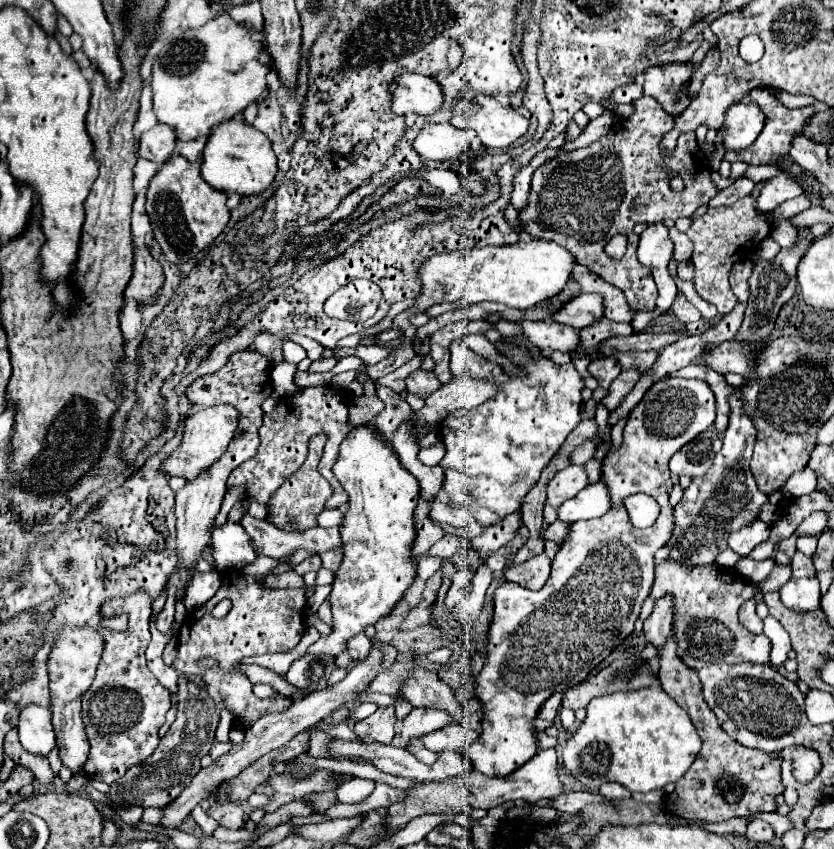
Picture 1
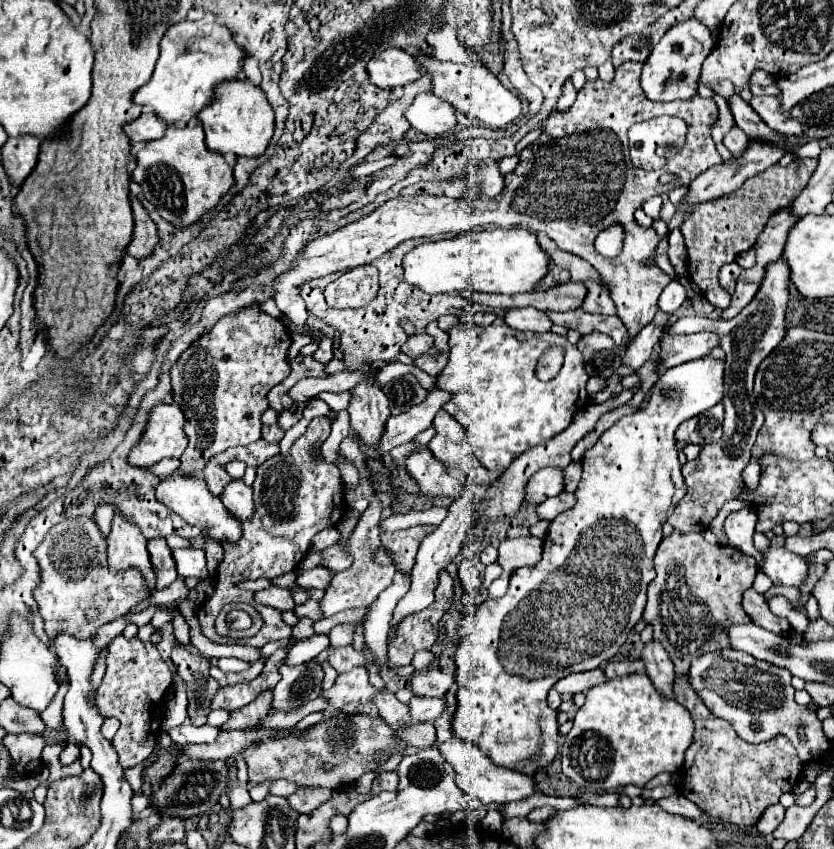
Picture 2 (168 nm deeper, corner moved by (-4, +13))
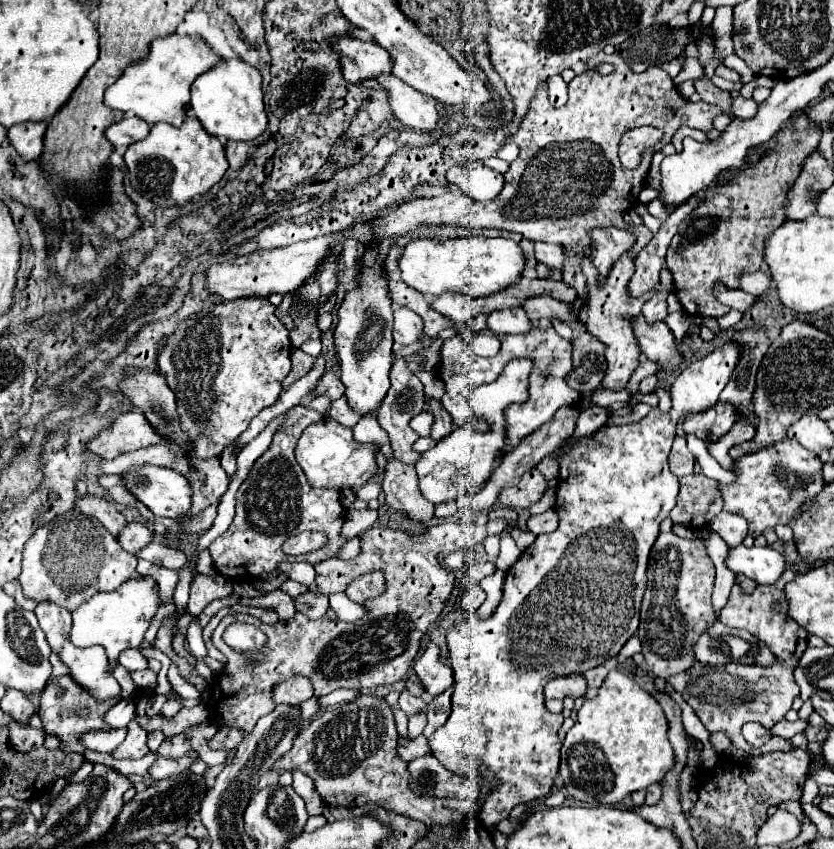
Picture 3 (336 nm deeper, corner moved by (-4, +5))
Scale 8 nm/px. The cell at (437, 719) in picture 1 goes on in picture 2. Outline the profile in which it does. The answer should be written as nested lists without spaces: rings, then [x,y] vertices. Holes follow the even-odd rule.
[[[424,669],[412,675],[412,691],[420,697],[444,697],[448,687],[454,683],[454,677],[442,669]]]

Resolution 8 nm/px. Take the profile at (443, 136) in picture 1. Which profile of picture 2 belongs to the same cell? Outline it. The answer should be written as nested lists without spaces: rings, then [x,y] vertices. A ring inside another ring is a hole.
[[[418,93],[412,105],[406,109],[404,117],[414,129],[424,133],[426,137],[444,135],[456,125],[454,107],[438,99],[434,93]]]

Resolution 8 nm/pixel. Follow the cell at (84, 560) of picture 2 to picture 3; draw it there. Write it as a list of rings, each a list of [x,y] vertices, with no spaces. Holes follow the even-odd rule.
[[[82,511],[58,515],[52,523],[40,527],[24,547],[20,585],[28,599],[50,601],[76,611],[92,595],[100,591],[118,589],[124,581],[142,577],[136,571],[138,559],[126,553],[96,519],[86,517]]]

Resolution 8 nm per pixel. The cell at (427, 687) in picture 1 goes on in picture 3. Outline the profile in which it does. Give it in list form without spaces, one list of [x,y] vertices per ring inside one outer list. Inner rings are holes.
[[[442,523],[442,525],[434,525],[428,527],[424,533],[416,533],[410,535],[404,529],[390,529],[390,527],[370,527],[362,533],[362,553],[350,561],[340,561],[340,559],[326,559],[322,563],[316,565],[316,583],[318,583],[318,593],[330,595],[336,591],[346,591],[346,585],[360,577],[366,571],[374,571],[374,569],[382,569],[386,573],[386,591],[380,599],[372,599],[372,603],[366,603],[364,607],[368,609],[368,615],[362,621],[356,621],[354,625],[348,625],[344,621],[328,621],[328,617],[310,621],[308,617],[304,617],[302,613],[296,613],[292,619],[288,621],[278,621],[276,625],[264,625],[258,619],[254,619],[252,615],[244,615],[244,613],[236,613],[236,615],[226,615],[218,627],[214,629],[212,635],[212,643],[216,649],[220,649],[226,657],[228,657],[228,665],[224,667],[224,671],[220,675],[216,675],[216,685],[212,687],[212,703],[208,705],[208,719],[214,721],[218,727],[230,725],[230,727],[238,727],[244,733],[252,731],[252,727],[256,725],[256,721],[270,713],[274,709],[274,701],[272,701],[272,689],[282,683],[284,679],[292,677],[292,675],[306,675],[312,685],[314,685],[314,695],[322,697],[328,695],[336,689],[342,687],[350,687],[350,689],[376,689],[380,685],[392,685],[400,679],[406,677],[412,661],[416,659],[418,651],[420,651],[420,643],[426,635],[426,631],[430,629],[430,625],[438,619],[438,615],[442,613],[446,601],[452,595],[454,589],[454,573],[450,569],[444,569],[438,563],[438,553],[440,551],[456,551],[460,549],[462,543],[462,533],[454,523]],[[242,621],[242,623],[254,623],[256,627],[262,629],[262,633],[266,635],[266,643],[258,653],[248,653],[248,655],[240,655],[238,651],[234,651],[232,647],[228,647],[222,641],[222,633],[228,625]],[[230,657],[240,657],[242,665],[238,667],[238,671],[232,669],[232,659]],[[248,659],[254,659],[256,665],[250,665]]]

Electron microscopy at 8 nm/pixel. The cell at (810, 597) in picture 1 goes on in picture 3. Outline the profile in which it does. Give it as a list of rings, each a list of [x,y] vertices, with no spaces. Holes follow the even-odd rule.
[[[734,547],[728,553],[726,565],[734,573],[742,573],[758,585],[774,585],[786,571],[784,555],[772,547]]]

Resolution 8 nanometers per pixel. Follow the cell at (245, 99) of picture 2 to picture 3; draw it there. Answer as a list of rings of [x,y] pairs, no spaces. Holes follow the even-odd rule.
[[[240,59],[222,61],[212,71],[206,71],[192,85],[190,107],[202,127],[224,141],[254,141],[268,127],[268,117],[264,109],[262,75]]]

